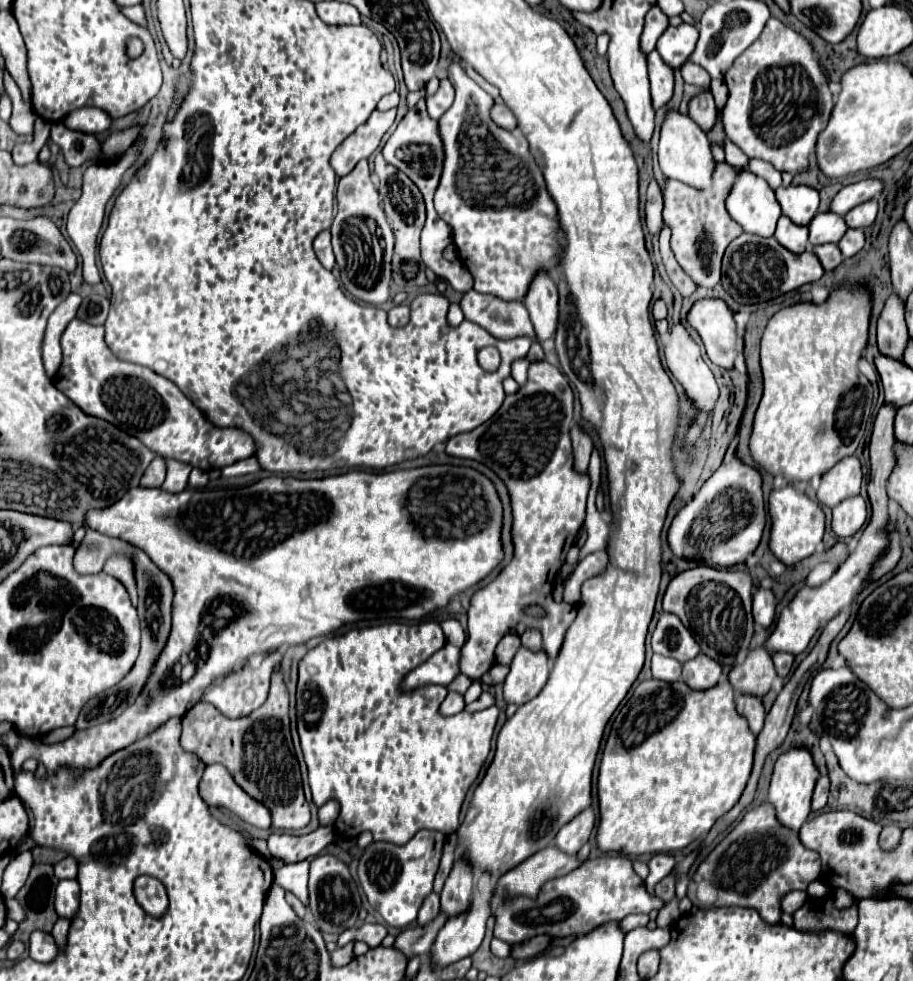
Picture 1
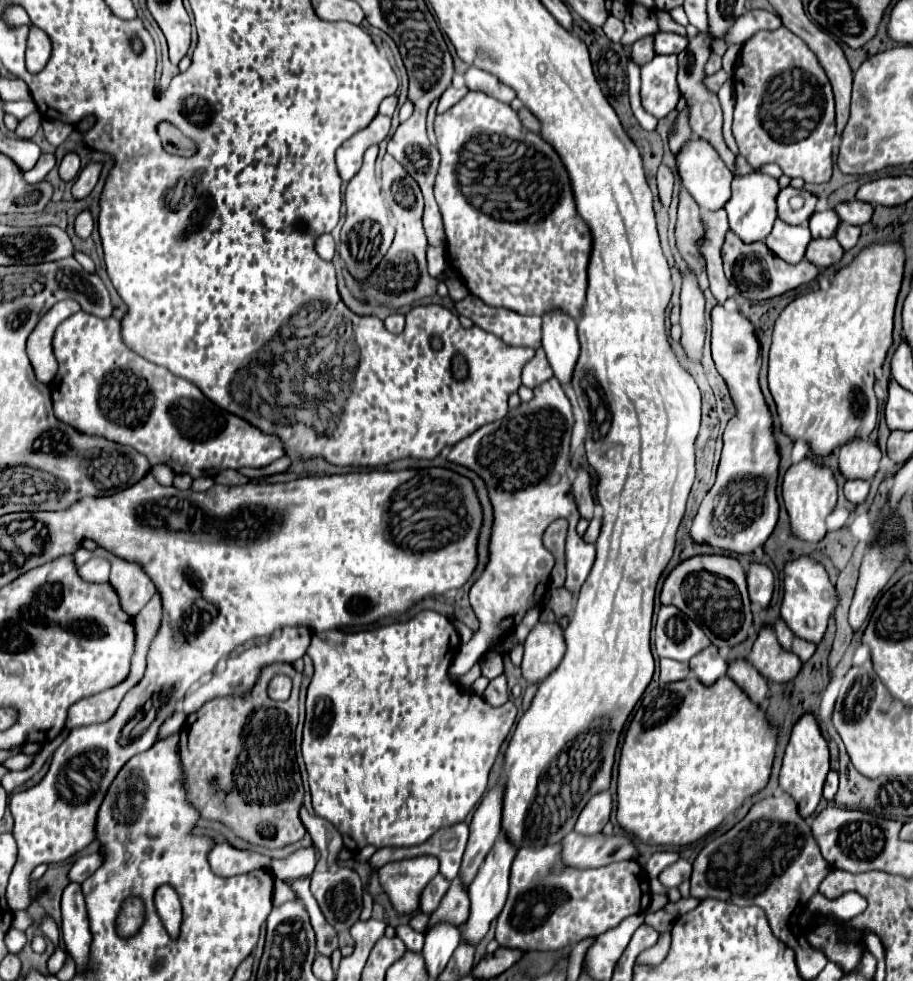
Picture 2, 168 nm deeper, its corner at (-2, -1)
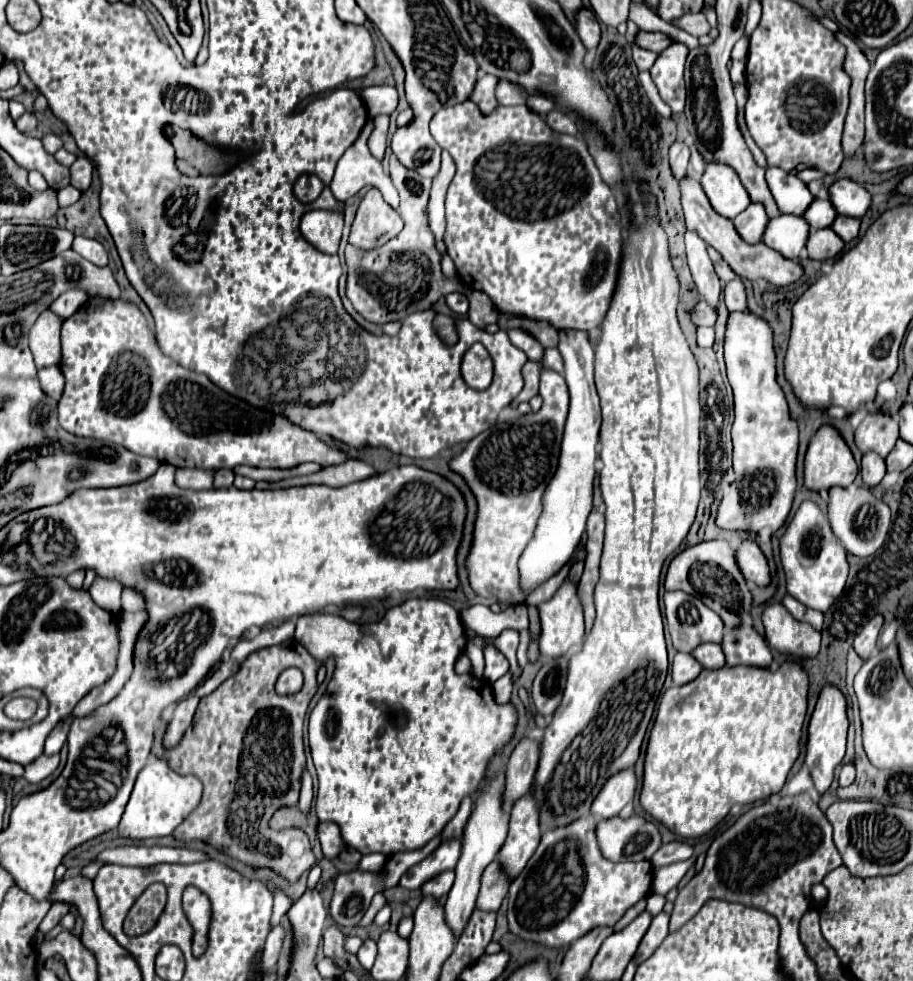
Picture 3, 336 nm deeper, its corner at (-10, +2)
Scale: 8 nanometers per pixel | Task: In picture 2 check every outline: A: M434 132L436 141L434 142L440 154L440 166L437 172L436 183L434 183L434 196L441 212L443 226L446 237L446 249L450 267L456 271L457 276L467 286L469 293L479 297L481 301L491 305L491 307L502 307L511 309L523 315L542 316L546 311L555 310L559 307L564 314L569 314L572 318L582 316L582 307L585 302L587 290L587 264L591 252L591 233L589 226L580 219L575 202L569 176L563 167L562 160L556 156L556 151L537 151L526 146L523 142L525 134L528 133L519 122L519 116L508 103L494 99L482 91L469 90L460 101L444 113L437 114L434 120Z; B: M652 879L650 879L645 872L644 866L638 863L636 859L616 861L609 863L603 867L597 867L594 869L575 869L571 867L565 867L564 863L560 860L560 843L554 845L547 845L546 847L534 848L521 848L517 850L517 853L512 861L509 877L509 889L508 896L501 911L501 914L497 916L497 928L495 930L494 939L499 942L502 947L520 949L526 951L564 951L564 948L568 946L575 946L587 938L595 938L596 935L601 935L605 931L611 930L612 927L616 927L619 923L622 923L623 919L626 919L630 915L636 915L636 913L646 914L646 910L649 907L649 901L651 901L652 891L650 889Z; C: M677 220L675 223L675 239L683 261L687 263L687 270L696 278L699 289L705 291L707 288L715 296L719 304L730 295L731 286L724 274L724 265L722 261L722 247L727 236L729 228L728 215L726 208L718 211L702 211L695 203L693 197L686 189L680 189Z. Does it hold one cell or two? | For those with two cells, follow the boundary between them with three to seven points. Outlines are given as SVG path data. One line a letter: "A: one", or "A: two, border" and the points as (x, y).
A: one
B: one
C: two, border (702, 211), (699, 214), (703, 229), (702, 237), (695, 245), (704, 261), (708, 287)

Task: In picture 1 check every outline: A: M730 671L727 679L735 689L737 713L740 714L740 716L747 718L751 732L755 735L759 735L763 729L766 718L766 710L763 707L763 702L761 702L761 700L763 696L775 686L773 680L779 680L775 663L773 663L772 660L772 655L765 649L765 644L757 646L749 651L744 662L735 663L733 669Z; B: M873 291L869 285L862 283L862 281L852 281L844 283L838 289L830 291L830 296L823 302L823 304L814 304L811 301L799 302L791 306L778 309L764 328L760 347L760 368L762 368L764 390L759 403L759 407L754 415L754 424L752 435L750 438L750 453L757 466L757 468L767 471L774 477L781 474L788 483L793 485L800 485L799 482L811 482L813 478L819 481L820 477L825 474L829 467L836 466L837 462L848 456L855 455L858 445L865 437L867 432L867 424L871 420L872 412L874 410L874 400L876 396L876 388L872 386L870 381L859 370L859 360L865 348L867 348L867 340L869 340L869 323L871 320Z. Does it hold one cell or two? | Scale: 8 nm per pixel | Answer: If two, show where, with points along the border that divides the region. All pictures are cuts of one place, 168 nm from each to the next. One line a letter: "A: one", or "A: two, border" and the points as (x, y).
A: two, border (736, 694), (751, 693), (761, 698)
B: one

